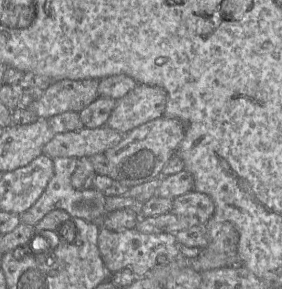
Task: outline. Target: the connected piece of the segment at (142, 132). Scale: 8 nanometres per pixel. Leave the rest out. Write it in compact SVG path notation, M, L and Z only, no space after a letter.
M162 116L144 123L124 134L121 141L108 149L104 154L109 162L109 177L128 186L133 187L158 178L165 164L176 154L183 140L185 128L183 123L176 118Z

